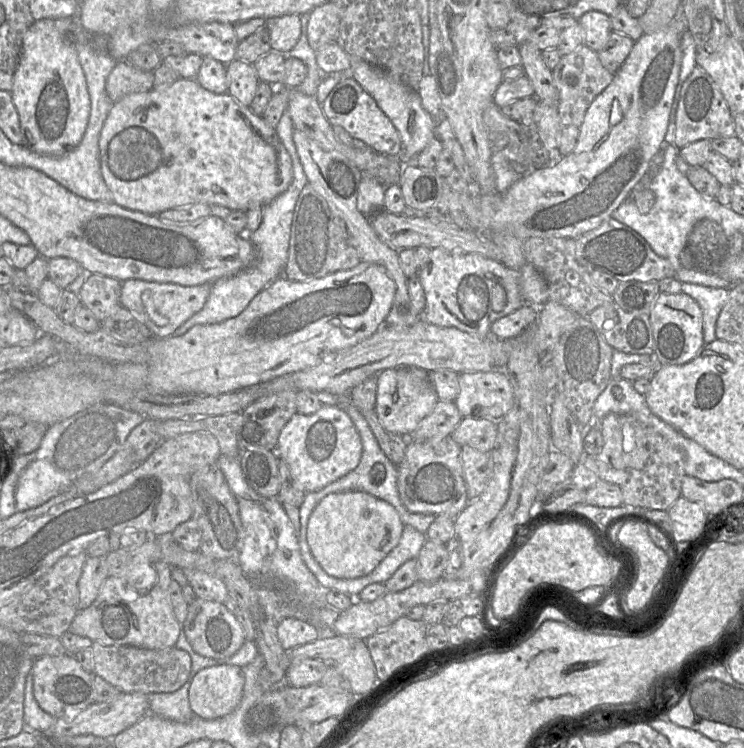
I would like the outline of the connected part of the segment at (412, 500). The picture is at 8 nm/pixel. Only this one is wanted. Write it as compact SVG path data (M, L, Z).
M451 436L427 441L408 440L404 457L397 467L397 490L409 512L455 518L467 506L461 446Z

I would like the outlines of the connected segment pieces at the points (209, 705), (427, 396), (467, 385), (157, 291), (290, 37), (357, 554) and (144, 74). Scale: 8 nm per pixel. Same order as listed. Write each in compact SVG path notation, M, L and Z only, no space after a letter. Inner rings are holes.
M222 664L200 670L188 693L193 714L211 720L231 713L242 699L244 683L239 666Z
M416 367L382 370L375 376L377 384L374 412L381 426L389 433L409 436L420 421L429 415L439 401L429 372Z
M503 369L489 372L461 373L459 376L459 393L454 400L461 416L500 421L513 406L514 388L508 374Z
M129 279L122 282L119 304L128 309L151 332L152 338L168 338L206 303L212 284L182 286L175 283Z
M284 15L265 20L270 32L272 51L288 52L294 48L301 36L300 15Z
M344 491L324 497L311 513L306 541L315 560L329 575L352 579L369 574L394 549L404 524L388 502L363 491Z
M118 61L107 77L105 88L114 103L128 94L148 92L156 87L153 72L139 70L126 61Z

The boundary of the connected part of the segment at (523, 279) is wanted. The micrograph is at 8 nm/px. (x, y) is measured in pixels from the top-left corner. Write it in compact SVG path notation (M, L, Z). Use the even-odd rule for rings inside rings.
M443 248L431 249L430 261L420 267L417 274L425 293L426 305L421 319L440 327L457 328L482 338L490 337L491 325L498 319L511 314L525 304L540 307L549 300L548 285L543 276L530 264L513 270L501 262L480 254L456 254Z

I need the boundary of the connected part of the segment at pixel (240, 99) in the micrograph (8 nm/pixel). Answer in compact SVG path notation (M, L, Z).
M233 60L226 65L229 93L239 104L249 106L257 90L260 79L253 64Z

